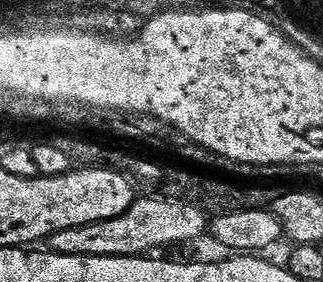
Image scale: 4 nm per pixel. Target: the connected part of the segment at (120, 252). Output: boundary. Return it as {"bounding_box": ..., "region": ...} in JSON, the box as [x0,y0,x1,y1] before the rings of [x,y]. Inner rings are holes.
{"bounding_box":[45,197,209,257],"region":[[[146,197],[136,198],[133,205],[129,205],[129,209],[125,209],[125,213],[121,213],[121,217],[113,217],[105,221],[97,221],[93,225],[81,225],[77,229],[61,229],[61,233],[53,233],[45,241],[46,250],[53,252],[54,255],[68,255],[69,257],[147,257],[158,247],[175,247],[178,243],[191,243],[194,239],[199,239],[209,231],[209,217],[201,209],[197,209],[193,205],[185,205],[181,201],[169,201],[168,199],[148,199]]]}

